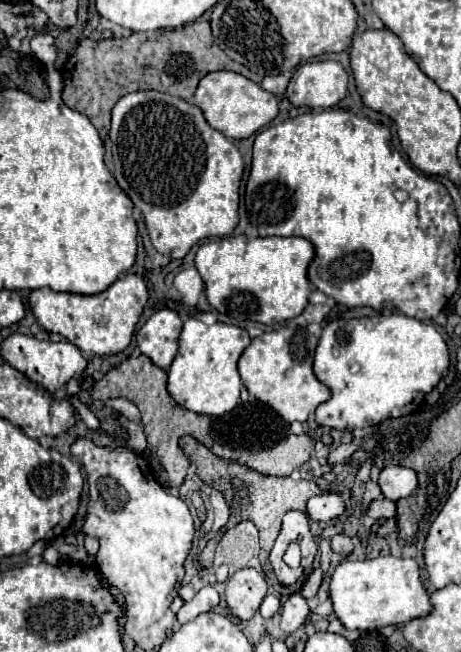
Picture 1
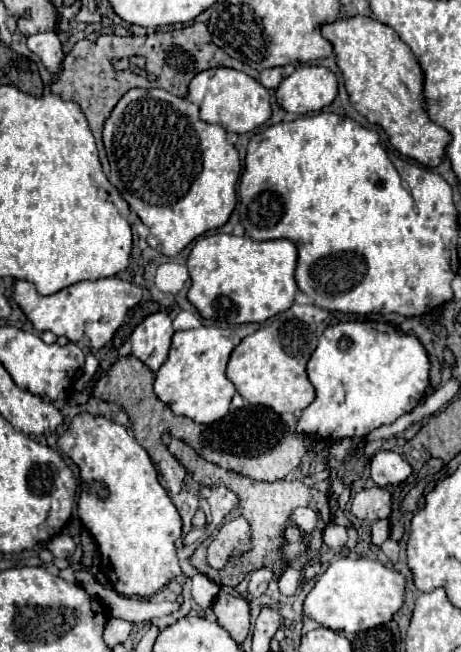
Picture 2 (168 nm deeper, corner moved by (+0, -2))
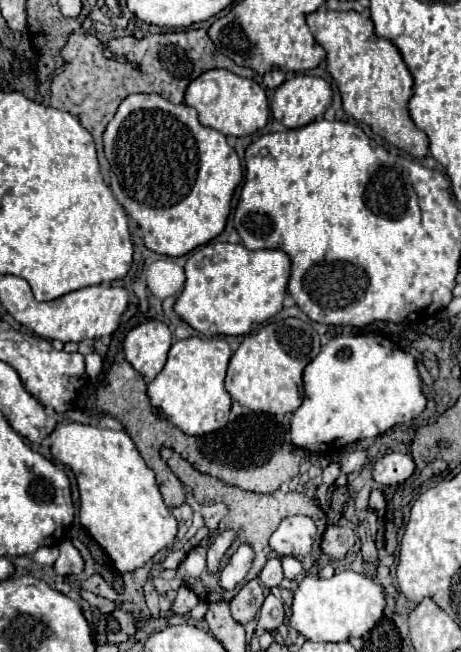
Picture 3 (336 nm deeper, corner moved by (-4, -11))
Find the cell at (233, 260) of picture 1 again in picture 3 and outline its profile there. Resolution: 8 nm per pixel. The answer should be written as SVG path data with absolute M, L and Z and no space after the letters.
M209 242L189 256L185 264L187 280L173 310L185 324L207 338L217 334L251 334L259 328L259 324L267 322L267 318L281 312L289 272L291 260L283 250L253 252L243 244Z

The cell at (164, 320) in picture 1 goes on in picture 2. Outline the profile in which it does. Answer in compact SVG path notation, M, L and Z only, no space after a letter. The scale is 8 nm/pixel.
M153 313L131 333L133 355L139 357L153 373L167 361L175 329L167 313Z

